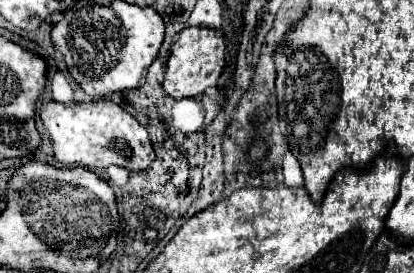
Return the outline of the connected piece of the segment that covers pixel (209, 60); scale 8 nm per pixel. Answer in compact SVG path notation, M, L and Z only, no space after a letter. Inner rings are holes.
M185 27L179 33L177 43L171 49L169 65L165 71L163 89L173 99L183 97L201 97L207 89L219 85L219 77L225 67L225 39L219 29L207 27Z

